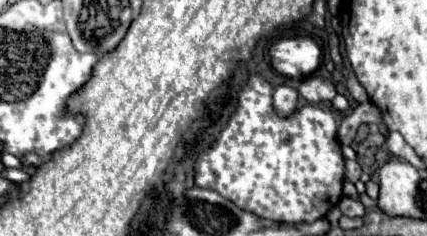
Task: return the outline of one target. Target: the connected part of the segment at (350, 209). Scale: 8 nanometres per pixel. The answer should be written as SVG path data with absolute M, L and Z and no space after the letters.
M345 197L345 199L341 201L341 213L347 215L347 217L363 217L365 209L363 209L361 201L353 201L353 199Z

